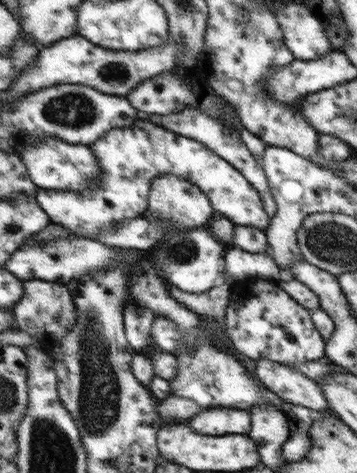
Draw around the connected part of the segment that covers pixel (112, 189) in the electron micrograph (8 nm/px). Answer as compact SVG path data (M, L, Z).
M149 120L134 121L134 124L127 128L113 128L104 136L98 138L93 144L88 145L92 150L93 158L98 163L100 174L96 180L85 190L60 191L37 189L35 197L41 210L45 211L51 223L68 228L73 234L80 235L87 239L98 240L98 234L103 229L116 227L123 221L130 218L142 216L148 206L148 193L151 192L151 182L161 175L175 175L187 182L197 185L201 192L208 196L212 209L216 214L228 218L235 226L250 226L263 231L268 228L271 218L265 214L260 195L252 187L251 183L231 164L215 155L196 139L187 138L185 135L175 134L165 127Z

